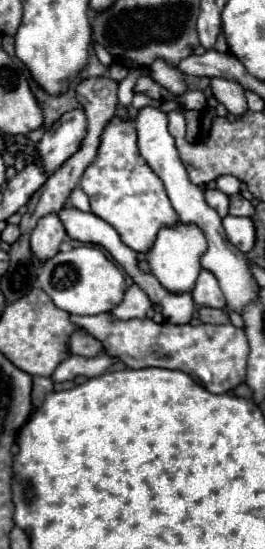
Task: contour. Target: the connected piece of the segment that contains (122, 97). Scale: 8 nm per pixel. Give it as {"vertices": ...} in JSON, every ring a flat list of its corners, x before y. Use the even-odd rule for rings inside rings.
{"vertices":[[140,67,140,69,132,69,126,79,120,81,118,85,118,103,124,105,124,107,130,107,132,103,132,97,134,97,134,85,136,85,136,77,142,77,142,75,148,75,148,69]]}

